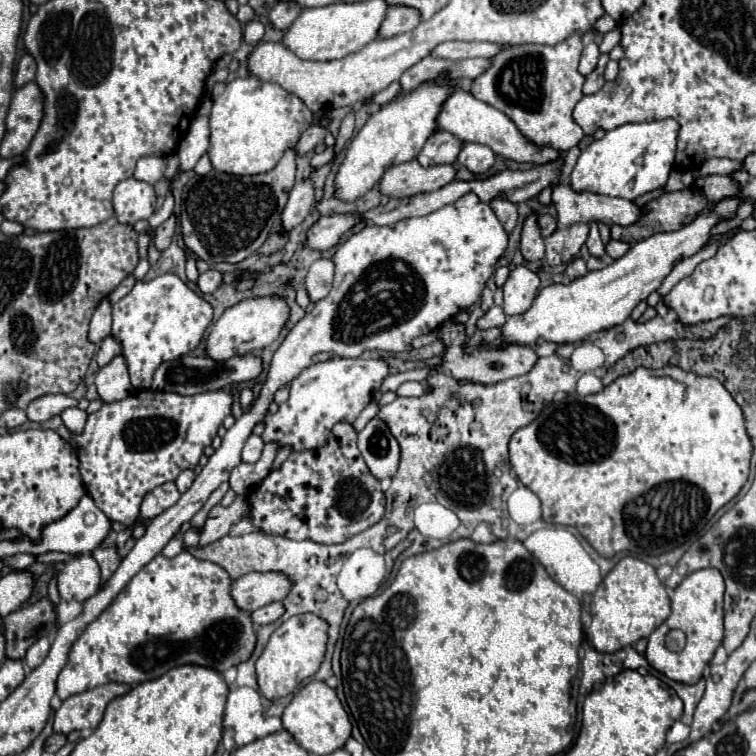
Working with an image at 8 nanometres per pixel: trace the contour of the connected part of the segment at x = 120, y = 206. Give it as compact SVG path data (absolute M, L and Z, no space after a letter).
M134 177L124 179L114 189L114 215L120 223L136 223L138 219L148 219L156 209L154 187L146 181Z

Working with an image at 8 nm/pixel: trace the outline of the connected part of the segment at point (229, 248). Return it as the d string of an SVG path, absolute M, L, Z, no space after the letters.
M288 149L278 165L260 175L236 177L228 173L210 171L204 177L194 175L182 191L182 237L184 243L208 265L218 261L238 263L258 251L268 233L276 225L288 193L294 187L296 173L296 149Z

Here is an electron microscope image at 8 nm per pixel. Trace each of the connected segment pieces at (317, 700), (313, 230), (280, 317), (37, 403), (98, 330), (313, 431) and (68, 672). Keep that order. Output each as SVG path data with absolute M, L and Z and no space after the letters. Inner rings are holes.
M312 681L294 695L294 699L284 709L282 725L288 733L292 733L292 737L308 753L316 753L316 755L328 755L328 753L344 747L344 743L352 731L348 713L344 711L336 691L332 687L328 687L324 681Z
M334 215L334 217L320 217L308 231L308 245L312 249L324 251L334 247L340 237L358 221L358 215Z
M256 297L242 301L222 313L222 317L212 325L210 335L206 339L206 355L210 359L228 361L236 355L248 355L270 345L282 331L288 321L288 305L278 297Z
M44 395L40 399L34 399L28 409L26 409L26 417L34 423L44 423L50 417L62 413L68 407L76 407L78 401L68 397L68 395Z
M106 297L94 311L92 321L90 321L90 341L92 343L100 343L104 337L110 335L110 325L112 325L112 303Z
M328 359L322 363L316 363L308 369L302 371L300 377L296 377L290 383L290 397L286 403L280 405L276 415L266 415L264 423L266 429L262 433L264 443L268 441L276 441L280 443L280 447L290 445L294 451L304 451L304 449L314 449L326 443L328 433L332 429L334 423L344 421L344 423L352 423L360 411L372 401L372 393L382 385L382 381L388 377L388 363L384 359Z
M186 551L174 559L156 555L130 579L130 583L116 595L112 605L106 607L92 623L88 623L82 635L78 635L78 639L72 643L68 661L56 681L56 695L64 701L76 693L106 683L138 685L184 663L204 665L224 673L232 665L246 661L252 655L256 633L252 629L250 613L240 611L234 605L230 597L230 583L232 581L222 567L210 561L200 561Z

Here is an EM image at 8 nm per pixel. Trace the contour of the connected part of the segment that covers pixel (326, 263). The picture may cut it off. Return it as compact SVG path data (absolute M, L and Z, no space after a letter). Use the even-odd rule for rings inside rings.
M318 259L312 263L304 287L308 291L308 297L312 303L324 299L332 287L332 277L334 277L334 265L330 259Z

